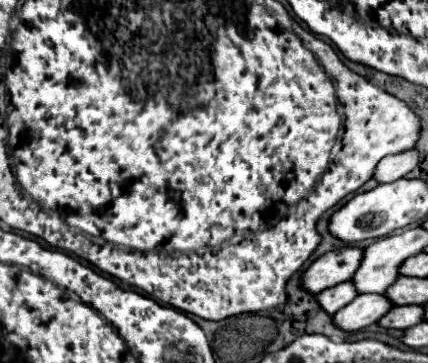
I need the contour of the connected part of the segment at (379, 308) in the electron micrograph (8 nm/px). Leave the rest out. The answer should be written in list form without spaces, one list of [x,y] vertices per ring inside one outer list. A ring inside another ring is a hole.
[[[358,295],[354,301],[350,301],[346,307],[342,307],[338,313],[332,315],[332,321],[336,321],[336,327],[342,331],[360,331],[372,323],[376,323],[386,311],[390,309],[390,301],[384,295]]]

